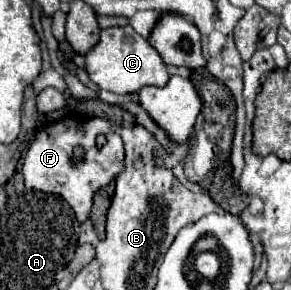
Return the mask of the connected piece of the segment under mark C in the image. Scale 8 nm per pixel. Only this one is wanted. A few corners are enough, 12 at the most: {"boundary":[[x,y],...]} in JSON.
{"boundary":[[130,25],[102,29],[84,69],[118,95],[170,79]]}

